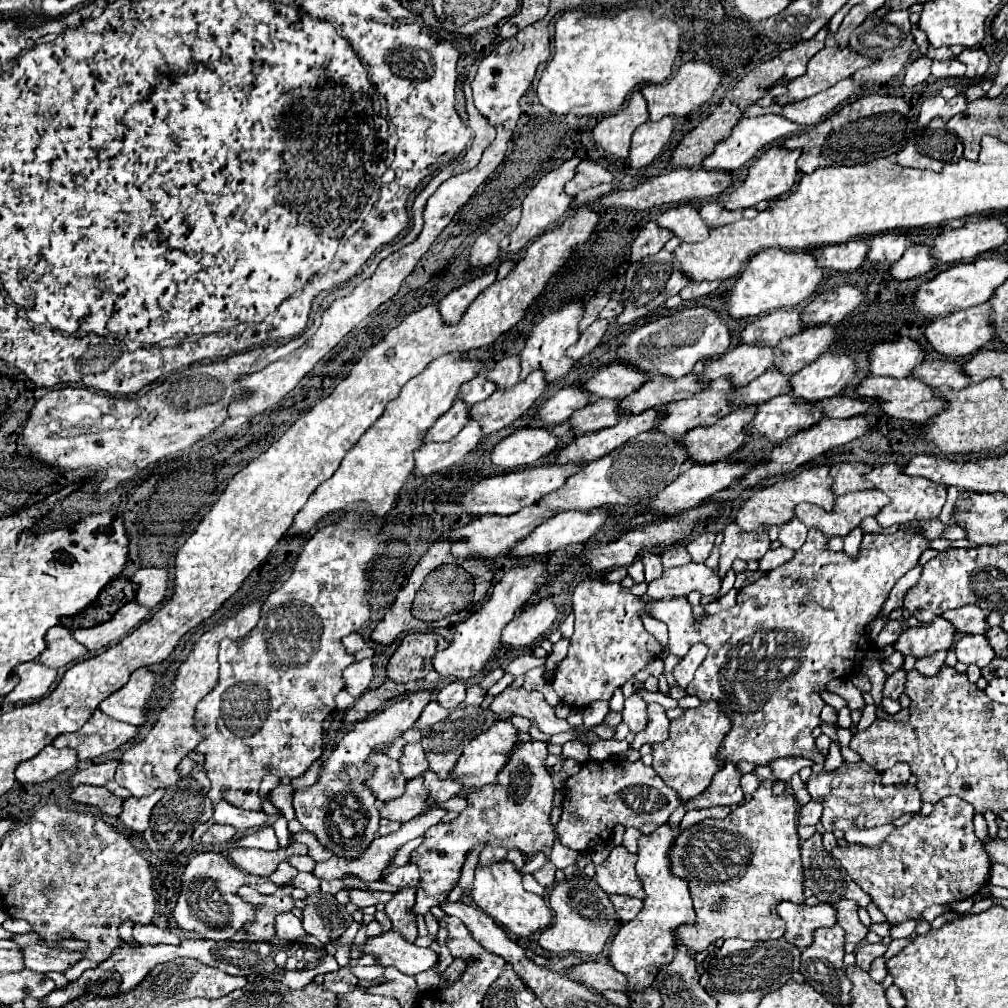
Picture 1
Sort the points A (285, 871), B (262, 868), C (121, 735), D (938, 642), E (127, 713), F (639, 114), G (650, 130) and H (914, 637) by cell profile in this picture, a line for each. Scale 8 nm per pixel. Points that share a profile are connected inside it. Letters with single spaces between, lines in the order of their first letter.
A
B
C
D H
E
F
G

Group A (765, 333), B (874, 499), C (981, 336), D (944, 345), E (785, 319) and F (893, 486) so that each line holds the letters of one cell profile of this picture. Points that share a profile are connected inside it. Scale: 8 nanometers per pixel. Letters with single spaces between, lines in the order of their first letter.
A E
B
C D
F

